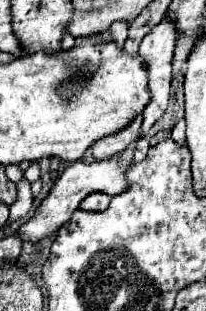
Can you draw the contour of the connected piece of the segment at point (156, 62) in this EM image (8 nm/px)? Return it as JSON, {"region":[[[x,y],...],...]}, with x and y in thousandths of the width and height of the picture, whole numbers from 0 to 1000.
{"region":[[[786,64],[680,141],[680,180],[699,186],[699,212],[718,232],[718,296],[728,328],[689,354],[699,392],[680,412],[670,450],[767,392],[816,341],[825,264],[835,264],[835,167],[845,167],[845,90],[825,64]]]}

